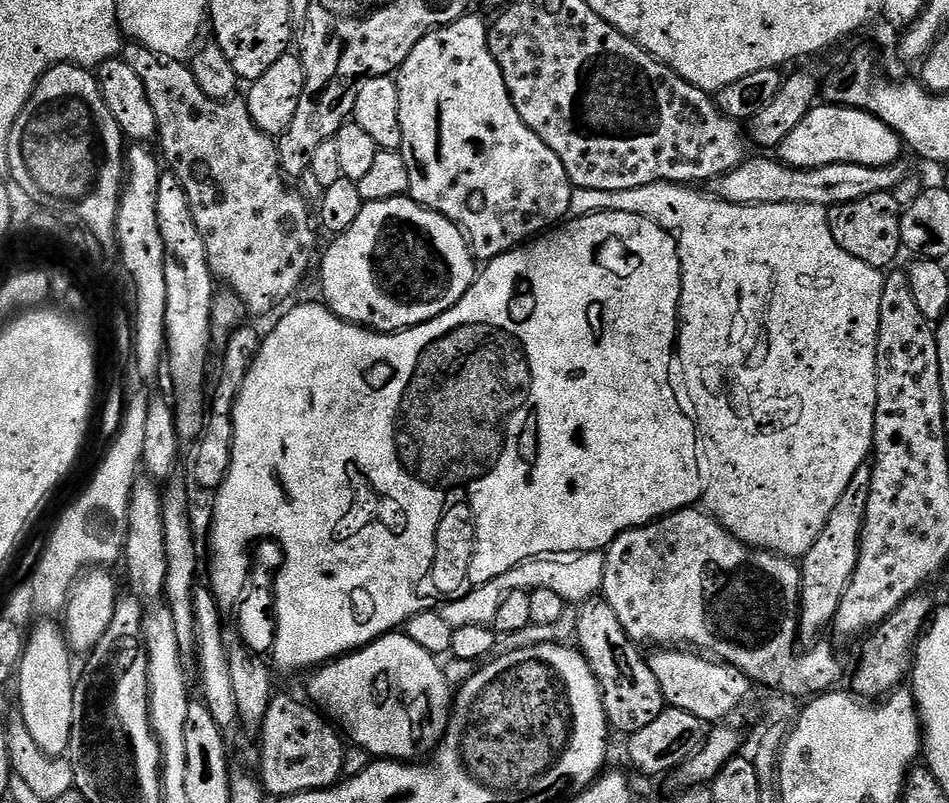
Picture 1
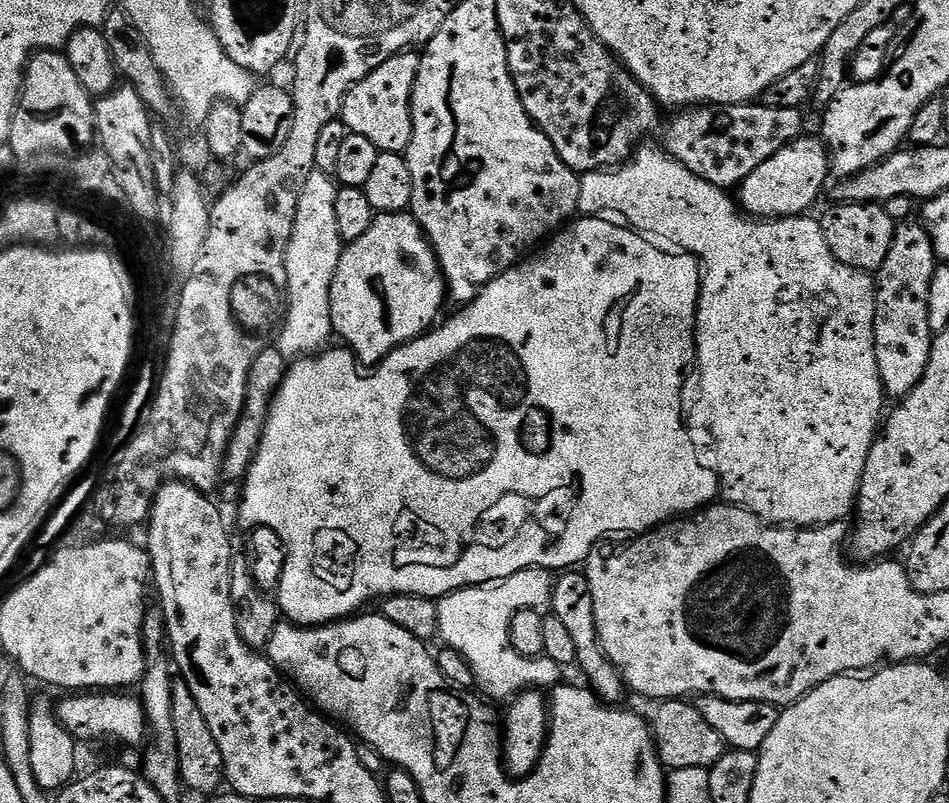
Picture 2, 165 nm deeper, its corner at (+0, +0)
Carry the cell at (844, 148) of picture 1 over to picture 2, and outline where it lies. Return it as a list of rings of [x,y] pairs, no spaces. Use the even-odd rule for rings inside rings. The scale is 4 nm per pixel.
[[[805,134],[792,144],[786,145],[774,158],[766,158],[750,178],[746,178],[738,189],[738,204],[753,218],[778,220],[786,216],[799,216],[809,211],[808,207],[820,196],[820,191],[829,183],[830,157],[823,139],[816,140]]]

